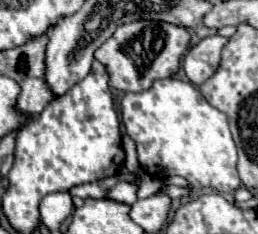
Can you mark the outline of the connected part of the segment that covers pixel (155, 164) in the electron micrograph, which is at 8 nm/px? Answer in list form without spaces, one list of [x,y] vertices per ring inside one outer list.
[[[164,78],[156,80],[152,88],[144,92],[128,92],[122,98],[122,122],[126,126],[126,134],[136,144],[136,154],[140,168],[156,178],[168,178],[168,176],[184,176],[192,188],[212,188],[216,192],[234,192],[240,186],[236,162],[236,144],[232,140],[228,118],[224,112],[214,108],[206,102],[206,98],[200,94],[198,88],[194,88],[192,82],[182,82],[176,78]]]

